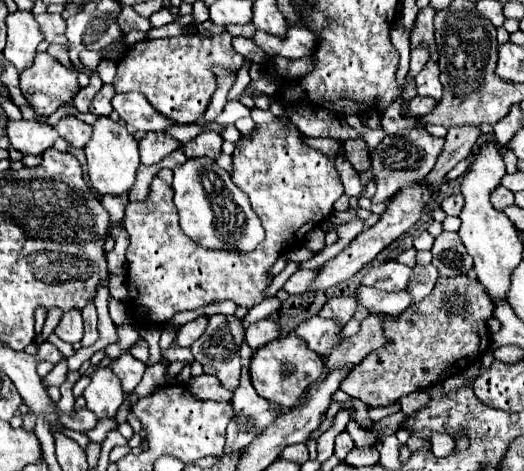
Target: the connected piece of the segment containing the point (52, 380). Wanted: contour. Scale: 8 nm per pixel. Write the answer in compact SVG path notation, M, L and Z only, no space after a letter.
M63 360L45 378L41 379L42 384L45 388L51 386L60 387L63 384L63 380L65 380L65 374L67 374L67 362Z

